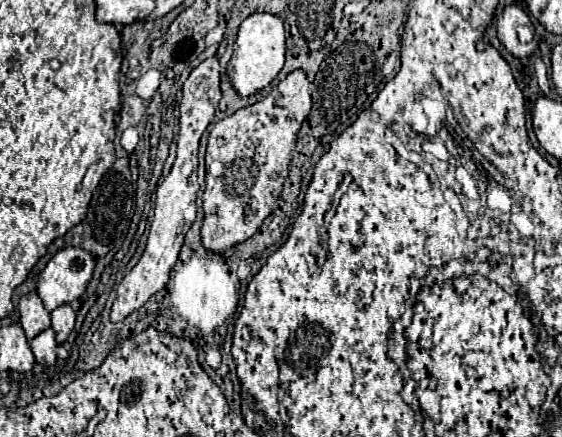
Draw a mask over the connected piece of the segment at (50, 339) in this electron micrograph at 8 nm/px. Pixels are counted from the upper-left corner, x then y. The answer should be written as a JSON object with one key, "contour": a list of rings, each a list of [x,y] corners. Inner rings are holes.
{"contour":[[[46,328],[42,334],[38,334],[34,340],[30,340],[30,348],[32,348],[38,364],[48,364],[48,366],[54,364],[56,346],[58,346],[58,342],[56,342],[56,334],[52,328]]]}

